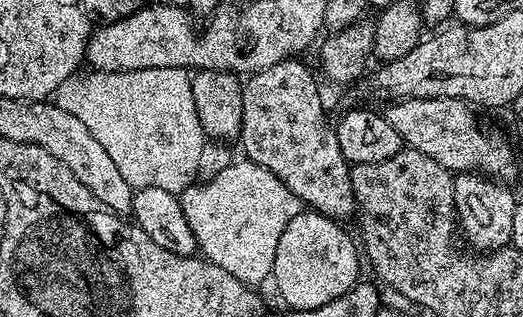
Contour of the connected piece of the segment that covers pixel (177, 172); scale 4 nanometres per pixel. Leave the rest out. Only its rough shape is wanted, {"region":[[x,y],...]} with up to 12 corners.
{"region":[[183,68],[86,73],[55,102],[129,185],[193,187],[207,137]]}

